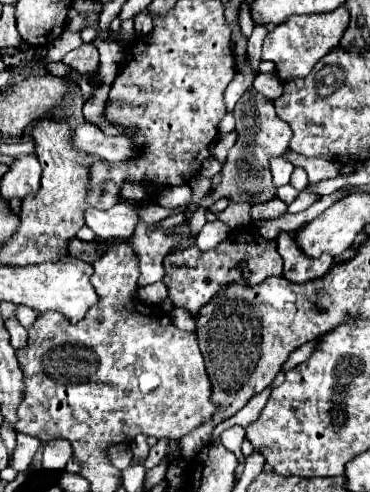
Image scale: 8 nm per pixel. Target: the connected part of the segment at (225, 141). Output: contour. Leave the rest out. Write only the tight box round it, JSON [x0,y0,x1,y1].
[210,130,238,166]

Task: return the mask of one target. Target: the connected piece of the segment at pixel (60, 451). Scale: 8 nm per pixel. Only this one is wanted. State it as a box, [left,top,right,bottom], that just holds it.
[42,438,72,470]

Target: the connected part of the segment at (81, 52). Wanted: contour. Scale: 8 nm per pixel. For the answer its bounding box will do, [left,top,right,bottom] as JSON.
[62,44,100,74]

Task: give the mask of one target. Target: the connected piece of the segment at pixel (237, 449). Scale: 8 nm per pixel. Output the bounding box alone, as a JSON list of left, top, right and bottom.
[220,426,245,463]

